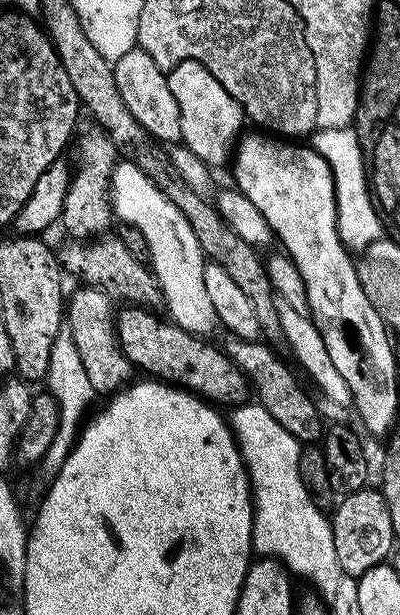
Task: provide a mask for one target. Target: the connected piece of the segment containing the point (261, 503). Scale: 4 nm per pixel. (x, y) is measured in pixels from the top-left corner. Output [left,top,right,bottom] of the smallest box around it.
[230,404,342,592]

